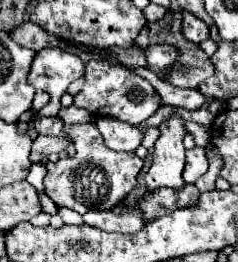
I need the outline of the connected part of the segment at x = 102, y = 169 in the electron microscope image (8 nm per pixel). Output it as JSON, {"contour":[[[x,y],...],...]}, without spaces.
{"contour":[[[96,123],[64,125],[64,133],[74,141],[76,153],[66,159],[48,163],[48,173],[44,177],[46,195],[62,207],[74,209],[80,215],[96,209],[112,209],[120,203],[136,185],[136,175],[142,169],[142,159],[136,153],[116,153],[110,151],[102,135],[96,129]]]}

